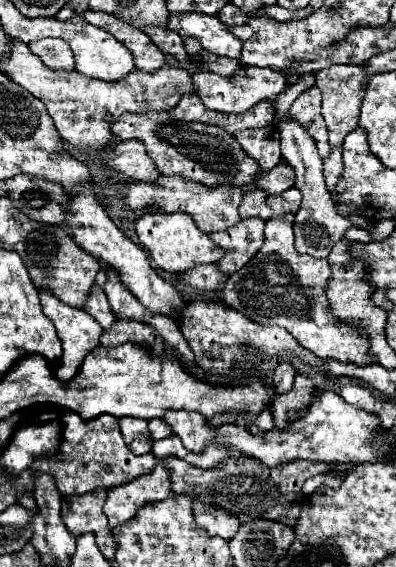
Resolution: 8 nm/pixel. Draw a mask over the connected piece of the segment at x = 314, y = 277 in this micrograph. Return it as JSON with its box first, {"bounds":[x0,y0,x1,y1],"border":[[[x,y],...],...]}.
{"bounds":[221,213,373,365],"border":[[[289,213],[289,217],[267,221],[263,247],[257,251],[253,261],[249,261],[249,265],[227,277],[221,289],[221,303],[241,311],[255,323],[285,327],[305,349],[321,359],[369,365],[373,359],[367,355],[369,341],[365,335],[349,329],[329,311],[325,299],[325,285],[329,277],[331,269],[327,259],[297,253],[293,237],[293,213]]]}

